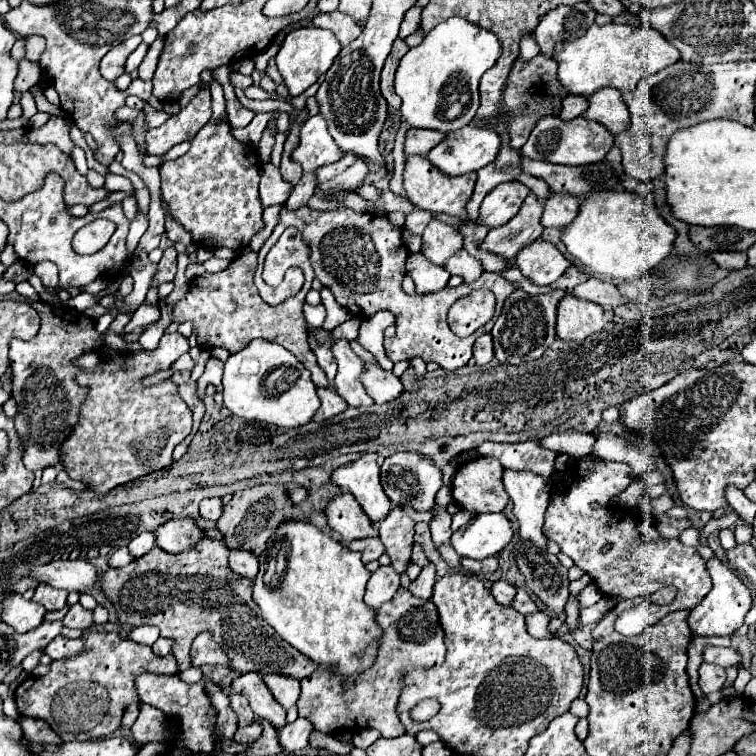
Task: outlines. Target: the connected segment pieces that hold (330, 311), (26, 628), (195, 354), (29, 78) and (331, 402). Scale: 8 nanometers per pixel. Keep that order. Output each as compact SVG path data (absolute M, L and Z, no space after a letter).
M327 288L321 290L321 302L327 308L327 318L325 318L325 324L323 324L325 330L331 330L331 328L339 326L354 316L349 310L335 302L335 298L331 296L331 292L327 292Z
M15 594L3 608L3 622L15 628L19 634L25 634L35 630L43 622L45 612L47 610L43 606L31 600L23 600L21 594Z
M195 346L195 348L190 348L188 351L189 355L192 357L195 366L193 366L191 378L197 382L197 378L201 376L207 366L207 360L210 356L210 348L203 348L203 346Z
M23 59L18 64L18 74L14 80L16 91L24 93L37 84L42 76L41 68L37 63Z
M317 388L317 394L321 398L321 408L319 412L313 416L313 420L317 422L323 422L323 420L329 420L333 416L337 416L339 412L343 412L347 408L345 400L331 388Z

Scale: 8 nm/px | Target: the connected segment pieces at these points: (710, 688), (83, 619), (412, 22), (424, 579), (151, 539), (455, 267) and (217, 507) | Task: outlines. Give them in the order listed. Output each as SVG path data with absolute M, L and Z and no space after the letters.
M703 662L699 666L699 686L705 694L709 692L717 692L723 688L727 676L725 676L725 668L717 666L717 664L707 664Z
M73 604L69 606L67 616L63 618L63 624L67 624L69 628L77 628L77 630L87 630L91 626L95 626L93 622L93 612L85 610L81 604Z
M411 8L403 22L401 22L401 32L399 32L399 38L407 38L409 34L413 34L417 28L419 28L419 20L421 20L421 8Z
M429 562L427 566L423 566L421 574L417 576L417 580L411 582L409 592L411 592L413 596L419 596L419 598L431 598L431 588L433 588L433 584L435 584L435 564Z
M143 532L143 534L139 534L139 536L135 536L131 542L129 542L129 552L135 556L135 558L139 558L139 556L143 556L143 554L147 554L151 548L155 548L157 546L157 542L155 542L155 532Z
M461 250L457 256L453 256L451 260L447 260L445 268L451 274L457 274L463 278L463 284L471 284L475 282L481 274L483 274L483 266L477 258L473 258L471 254L467 254L465 250Z
M205 498L199 504L199 508L201 508L201 516L205 520L219 520L219 516L223 512L223 502L221 502L221 498Z

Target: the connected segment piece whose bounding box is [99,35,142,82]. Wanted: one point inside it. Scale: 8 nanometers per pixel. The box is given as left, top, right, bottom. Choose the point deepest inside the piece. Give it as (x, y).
(112, 65)

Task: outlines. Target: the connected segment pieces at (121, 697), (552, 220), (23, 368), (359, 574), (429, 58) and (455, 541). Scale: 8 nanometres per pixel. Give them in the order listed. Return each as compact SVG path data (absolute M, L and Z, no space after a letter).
M91 630L83 632L83 640L87 644L83 654L71 660L53 660L47 676L29 676L15 690L19 714L45 720L51 730L63 738L63 742L97 740L113 734L119 728L125 708L139 702L135 676L143 672L167 676L179 674L177 660L173 656L159 658L153 654L151 646L121 638L115 632Z
M597 192L579 202L575 196L553 194L543 206L541 224L545 228L565 228L561 240L565 242L567 252L599 278L619 282L639 280L673 252L675 228L669 226L643 196L631 192Z
M23 298L29 302L41 316L41 330L33 340L13 340L11 350L9 350L9 360L11 360L11 396L17 402L17 414L13 418L15 428L23 440L23 462L31 472L45 470L49 466L61 466L61 446L71 436L75 424L79 422L79 410L81 404L85 402L89 390L87 386L77 384L77 372L83 368L75 364L77 358L83 354L95 352L105 346L105 334L99 334L95 330L95 320L91 320L82 312L78 312L69 307L63 307L63 304L49 304L49 302L33 302L29 298Z
M287 522L275 530L275 536L267 542L267 552L259 556L259 574L253 580L253 598L263 612L263 620L275 628L275 632L289 642L295 650L307 656L313 664L329 666L331 674L343 680L343 688L355 686L361 672L375 664L379 640L383 630L379 626L377 610L363 602L365 584L371 572L361 562L357 552L347 550L341 542L321 532L321 528L307 522Z
M453 16L437 24L419 46L401 58L395 92L401 98L401 114L415 128L453 132L467 126L479 108L479 80L501 52L497 36L469 20Z
M479 514L451 536L451 544L461 558L483 560L499 554L513 538L511 522L505 514Z

